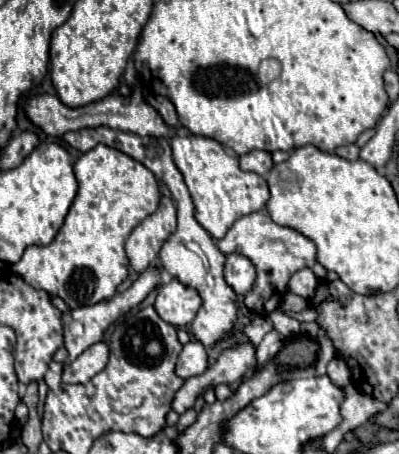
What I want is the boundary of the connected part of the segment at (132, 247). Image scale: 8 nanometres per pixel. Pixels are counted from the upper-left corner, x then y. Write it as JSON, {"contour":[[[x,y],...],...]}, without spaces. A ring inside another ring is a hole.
{"contour":[[[161,197],[159,209],[141,221],[127,239],[125,251],[131,267],[137,273],[147,271],[155,261],[161,249],[161,243],[177,229],[175,223],[175,203],[171,197]]]}

